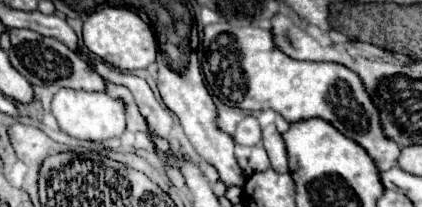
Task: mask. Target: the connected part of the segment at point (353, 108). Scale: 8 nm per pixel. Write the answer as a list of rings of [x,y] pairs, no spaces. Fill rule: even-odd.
[[[228,22],[204,28],[200,62],[210,92],[226,106],[238,106],[248,112],[270,108],[290,124],[322,118],[338,132],[358,142],[372,156],[380,172],[398,164],[398,144],[384,138],[376,106],[366,94],[358,74],[346,66],[334,62],[292,60],[274,46],[270,30],[252,26],[238,28]]]

